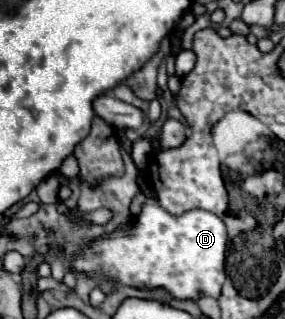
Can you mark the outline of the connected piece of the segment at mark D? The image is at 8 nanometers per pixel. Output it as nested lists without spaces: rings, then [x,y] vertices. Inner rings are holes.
[[[146,202],[140,216],[128,224],[128,234],[114,232],[108,238],[96,240],[70,268],[90,276],[110,278],[100,286],[104,294],[110,294],[114,280],[118,280],[132,286],[164,286],[176,298],[198,300],[200,294],[218,298],[226,278],[226,240],[224,222],[212,212],[190,210],[182,216],[172,216],[156,202]]]

